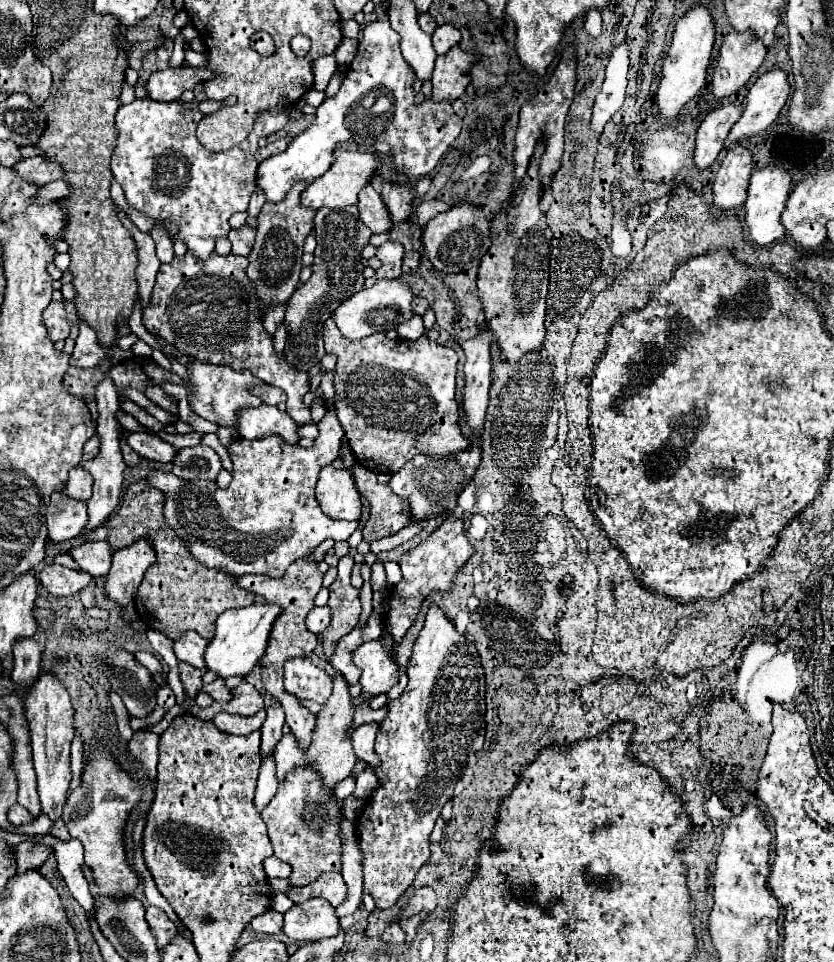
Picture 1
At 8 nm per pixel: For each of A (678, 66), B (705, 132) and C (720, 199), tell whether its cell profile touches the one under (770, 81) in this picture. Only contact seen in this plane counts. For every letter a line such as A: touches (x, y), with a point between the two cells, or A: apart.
A: apart
B: touches (733, 124)
C: touches (734, 144)

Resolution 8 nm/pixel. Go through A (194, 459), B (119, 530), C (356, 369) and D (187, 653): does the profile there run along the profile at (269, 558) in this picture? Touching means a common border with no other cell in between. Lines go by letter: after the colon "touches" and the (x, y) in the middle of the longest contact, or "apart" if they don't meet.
A: touches (191, 479)
B: touches (181, 538)
C: touches (339, 421)
D: apart

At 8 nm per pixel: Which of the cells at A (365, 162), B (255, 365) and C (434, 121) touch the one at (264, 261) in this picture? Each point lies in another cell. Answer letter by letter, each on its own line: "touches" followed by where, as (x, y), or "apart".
A: touches (302, 203)
B: touches (252, 286)
C: touches (287, 191)

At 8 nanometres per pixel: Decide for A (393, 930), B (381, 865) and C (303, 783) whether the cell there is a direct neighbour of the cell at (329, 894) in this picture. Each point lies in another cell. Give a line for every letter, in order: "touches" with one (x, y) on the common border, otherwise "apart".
A: apart
B: apart
C: touches (317, 878)

